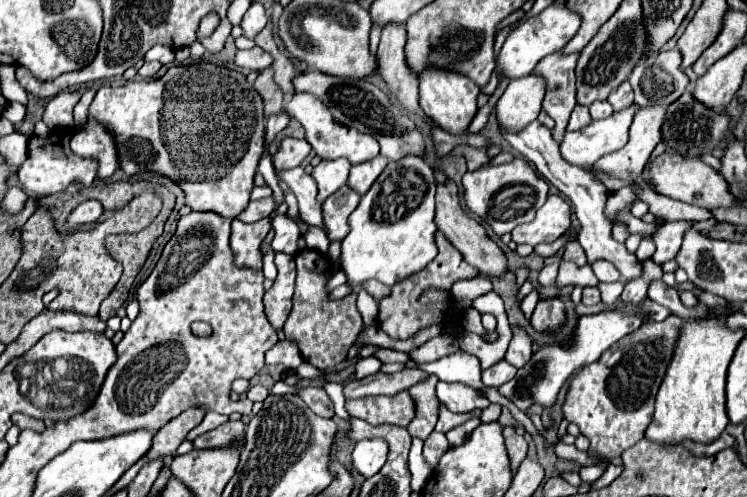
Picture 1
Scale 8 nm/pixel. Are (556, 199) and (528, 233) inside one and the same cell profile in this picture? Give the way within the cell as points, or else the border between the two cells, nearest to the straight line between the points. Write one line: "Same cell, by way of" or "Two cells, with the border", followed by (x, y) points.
Same cell, by way of (546, 217)

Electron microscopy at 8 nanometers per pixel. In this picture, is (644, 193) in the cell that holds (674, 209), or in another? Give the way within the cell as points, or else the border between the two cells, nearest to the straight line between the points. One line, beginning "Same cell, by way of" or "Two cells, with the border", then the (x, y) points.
Same cell, by way of (659, 204)

